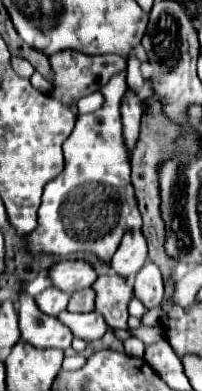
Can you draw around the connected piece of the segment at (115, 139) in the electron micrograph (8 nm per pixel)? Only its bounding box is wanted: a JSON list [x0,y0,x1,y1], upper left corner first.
[28,70,142,262]

